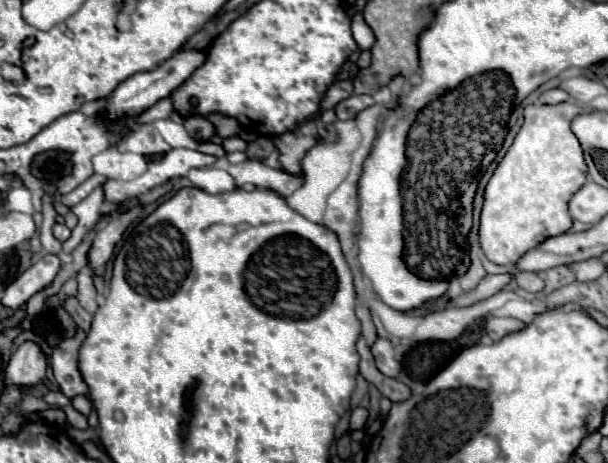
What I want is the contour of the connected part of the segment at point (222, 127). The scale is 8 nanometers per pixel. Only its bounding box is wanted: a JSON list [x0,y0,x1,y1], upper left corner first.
[208,112,240,138]

